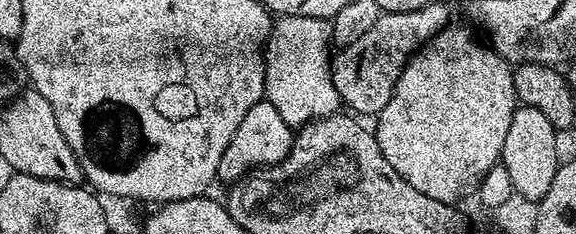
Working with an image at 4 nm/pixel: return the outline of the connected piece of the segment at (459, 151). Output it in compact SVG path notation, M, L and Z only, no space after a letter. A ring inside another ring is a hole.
M449 26L438 33L434 39L428 40L422 45L411 58L408 59L408 65L402 70L402 74L398 78L398 82L394 86L394 94L390 98L390 102L386 102L386 106L380 111L380 115L375 117L374 131L376 141L382 150L382 154L386 158L386 162L390 162L390 166L394 166L394 170L398 170L398 174L402 174L402 178L406 182L410 182L410 186L414 186L414 190L418 190L422 194L426 194L435 200L443 200L445 202L460 202L463 196L468 196L479 189L482 178L486 174L486 170L490 170L490 166L501 163L500 155L502 154L502 146L506 146L506 134L510 130L510 118L514 118L518 107L516 99L516 91L514 90L514 78L512 77L513 65L498 55L487 43L476 41L476 36L468 28L455 28Z

